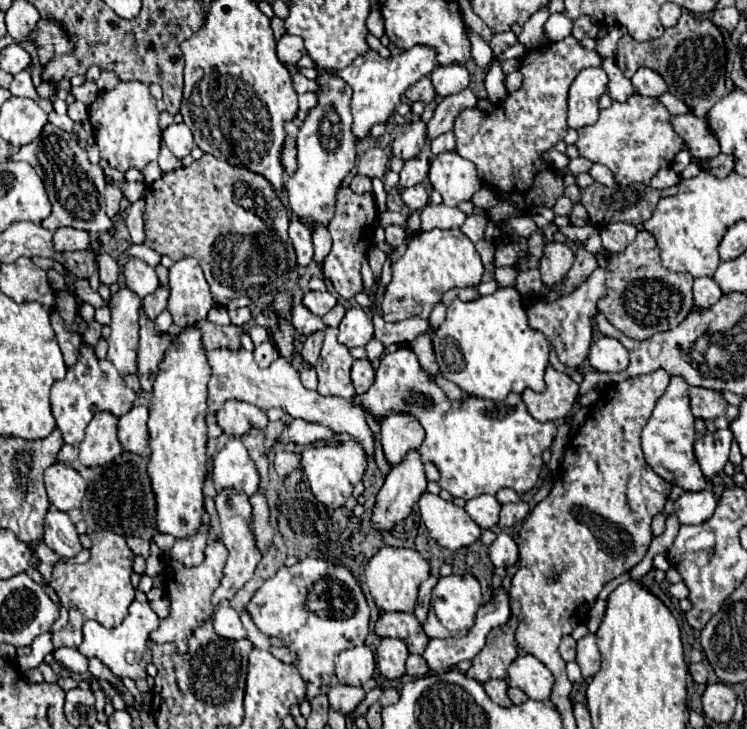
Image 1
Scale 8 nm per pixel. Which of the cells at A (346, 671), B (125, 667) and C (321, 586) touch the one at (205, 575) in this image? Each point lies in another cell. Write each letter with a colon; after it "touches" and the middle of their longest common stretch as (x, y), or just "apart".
A: apart
B: touches (152, 631)
C: apart

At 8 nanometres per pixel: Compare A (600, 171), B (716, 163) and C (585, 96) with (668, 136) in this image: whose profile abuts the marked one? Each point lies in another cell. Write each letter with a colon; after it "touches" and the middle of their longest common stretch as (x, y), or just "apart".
A: touches (610, 171)
B: apart
C: touches (591, 123)

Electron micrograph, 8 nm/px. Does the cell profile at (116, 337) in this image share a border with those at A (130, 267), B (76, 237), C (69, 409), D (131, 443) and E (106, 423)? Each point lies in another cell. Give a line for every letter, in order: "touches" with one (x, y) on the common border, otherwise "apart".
A: touches (132, 291)
B: apart
C: touches (115, 367)
D: apart
E: apart

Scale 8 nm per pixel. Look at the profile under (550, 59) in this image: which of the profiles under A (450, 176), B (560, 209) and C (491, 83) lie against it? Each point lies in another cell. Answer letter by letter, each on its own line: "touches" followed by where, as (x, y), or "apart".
A: touches (472, 163)
B: touches (556, 201)
C: touches (503, 100)

